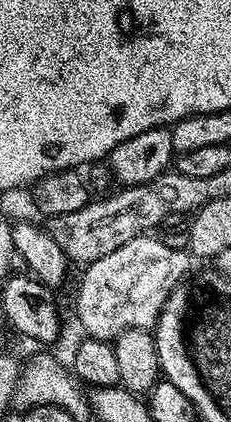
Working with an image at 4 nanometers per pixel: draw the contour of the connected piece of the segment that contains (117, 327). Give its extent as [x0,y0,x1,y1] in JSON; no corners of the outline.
[78,233,190,341]

